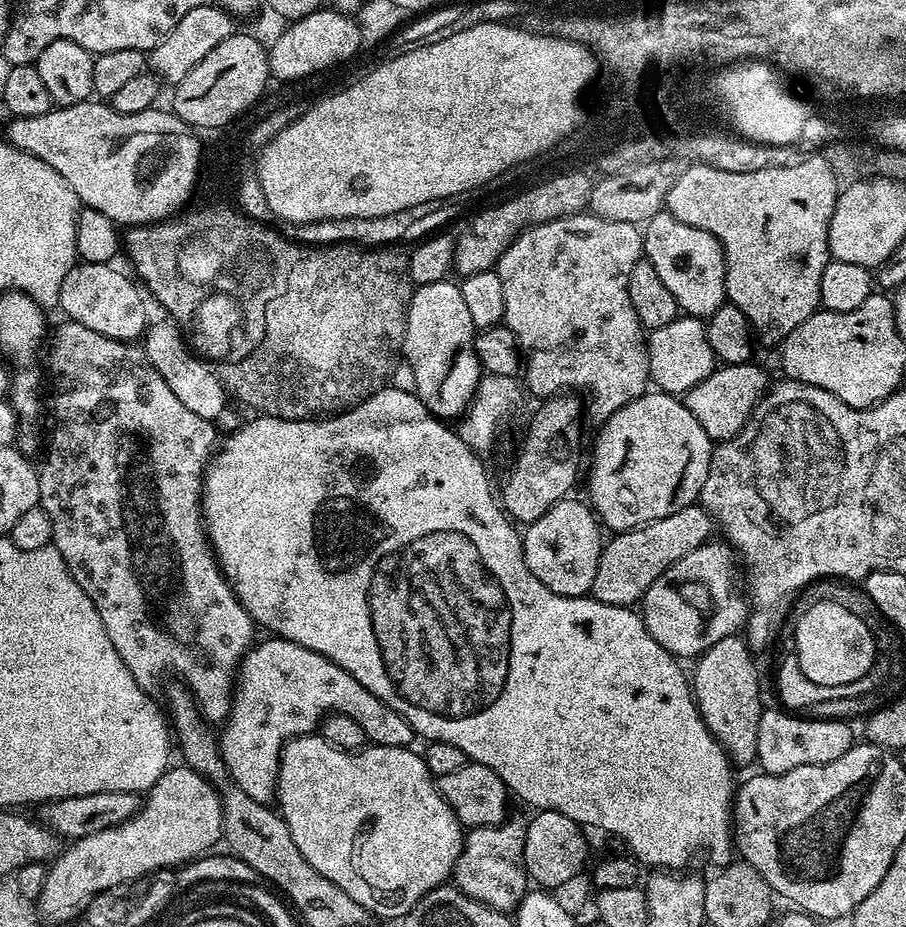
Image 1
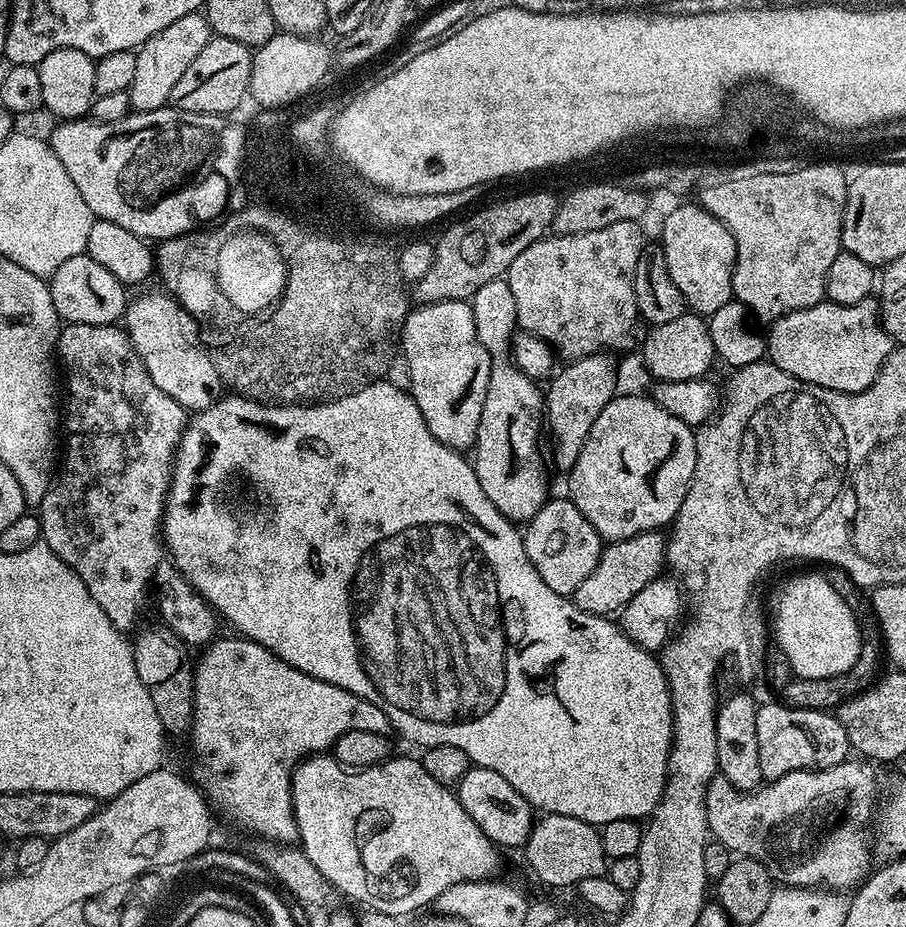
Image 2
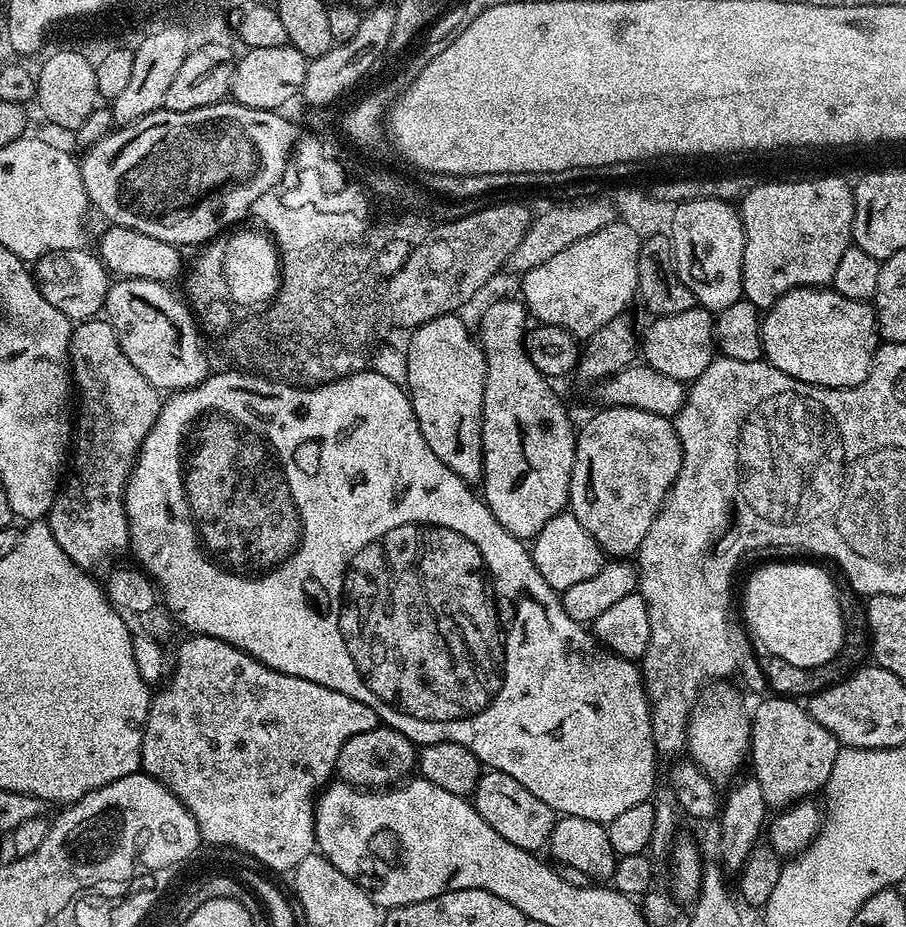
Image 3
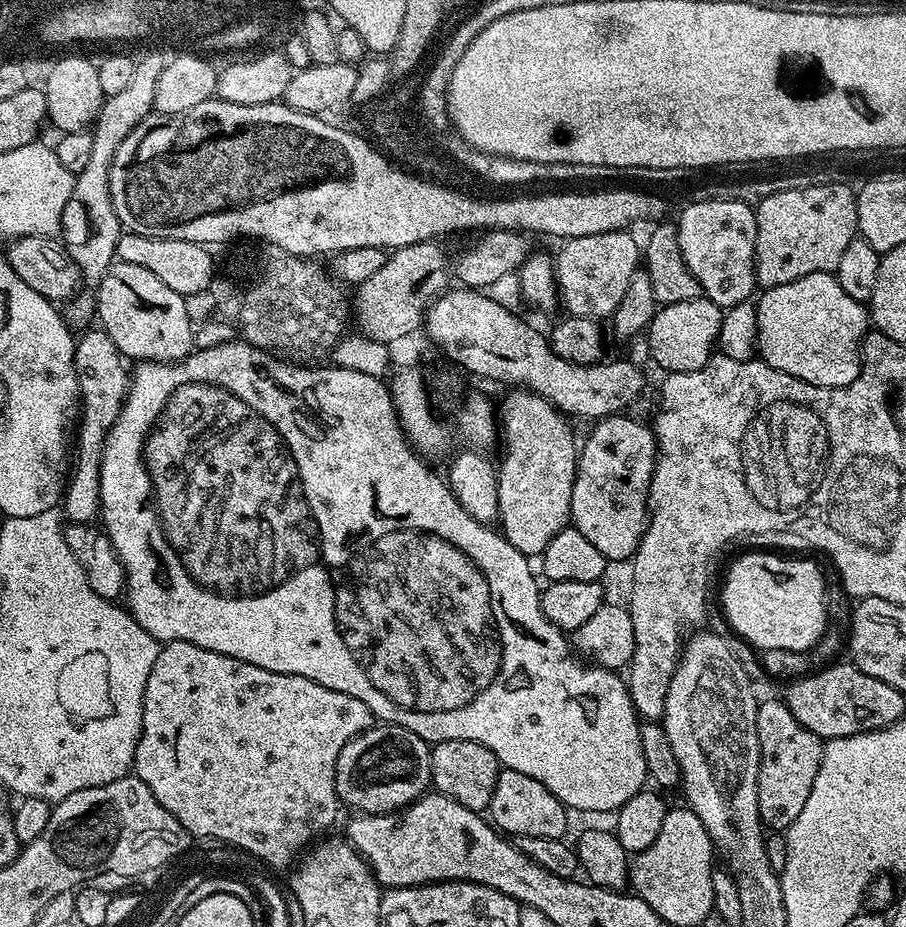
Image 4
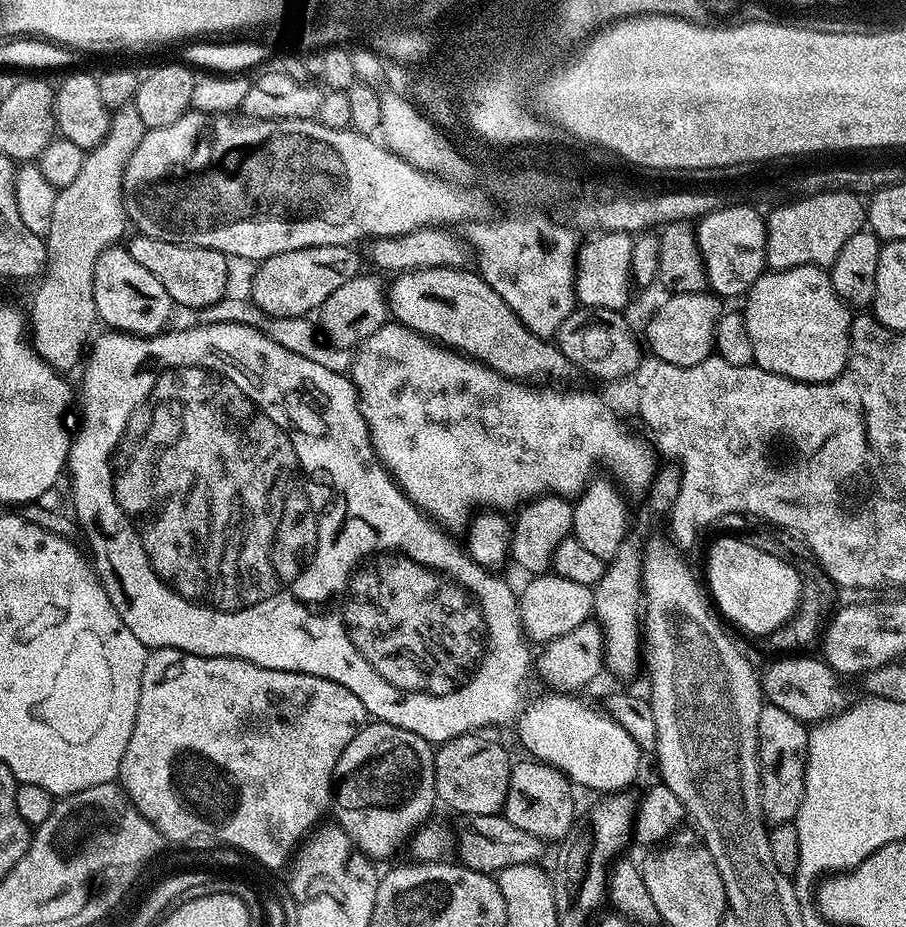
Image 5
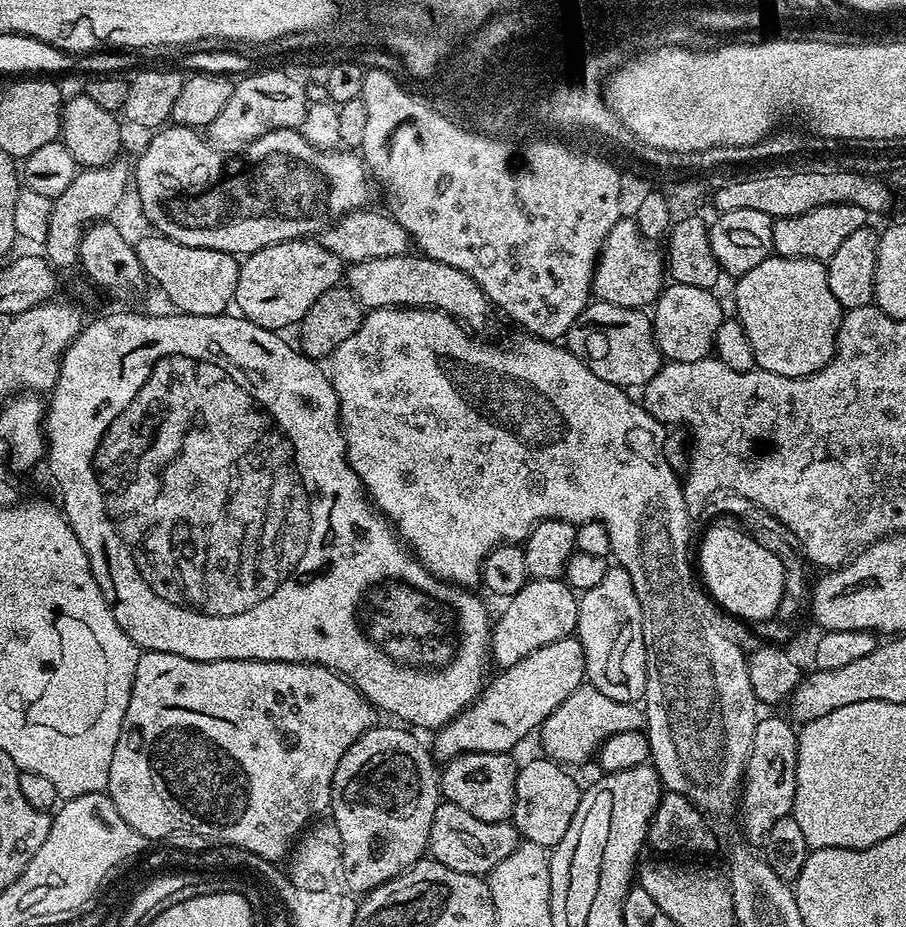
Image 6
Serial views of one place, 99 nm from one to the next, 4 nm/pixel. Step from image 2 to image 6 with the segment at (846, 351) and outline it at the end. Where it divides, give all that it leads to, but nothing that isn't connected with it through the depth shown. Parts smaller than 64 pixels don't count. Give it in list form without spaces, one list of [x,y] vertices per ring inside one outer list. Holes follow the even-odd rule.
[[[775,254],[767,256],[754,270],[744,272],[736,283],[735,319],[746,330],[750,346],[754,346],[756,368],[783,376],[809,376],[822,370],[836,353],[836,339],[840,329],[842,309],[838,298],[830,294],[827,267],[819,260],[786,258]]]

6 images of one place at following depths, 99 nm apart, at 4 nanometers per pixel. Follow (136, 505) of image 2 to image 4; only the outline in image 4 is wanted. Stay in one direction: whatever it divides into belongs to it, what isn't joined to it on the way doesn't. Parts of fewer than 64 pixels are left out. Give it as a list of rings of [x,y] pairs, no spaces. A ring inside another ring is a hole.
[[[102,330],[88,332],[84,337],[76,340],[76,353],[74,354],[74,366],[76,367],[76,377],[80,387],[80,402],[82,411],[78,417],[78,448],[80,453],[75,453],[74,468],[76,473],[71,473],[66,487],[62,493],[62,509],[69,521],[73,524],[89,524],[100,515],[100,455],[104,453],[104,439],[114,426],[114,422],[120,413],[120,407],[126,402],[128,389],[130,387],[130,368],[125,357],[121,356],[118,346]]]

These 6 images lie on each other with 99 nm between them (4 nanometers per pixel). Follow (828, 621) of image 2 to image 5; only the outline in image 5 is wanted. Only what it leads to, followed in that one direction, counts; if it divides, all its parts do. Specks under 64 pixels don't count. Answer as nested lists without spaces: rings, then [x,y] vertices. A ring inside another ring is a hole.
[[[720,536],[713,542],[708,552],[708,588],[715,607],[720,607],[742,631],[753,632],[757,638],[777,632],[800,609],[797,565],[787,564],[782,557],[736,536]]]

